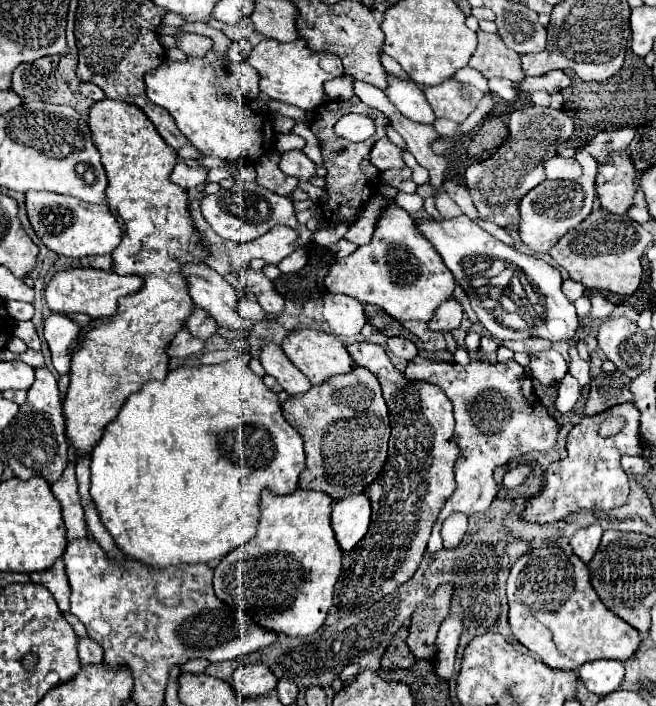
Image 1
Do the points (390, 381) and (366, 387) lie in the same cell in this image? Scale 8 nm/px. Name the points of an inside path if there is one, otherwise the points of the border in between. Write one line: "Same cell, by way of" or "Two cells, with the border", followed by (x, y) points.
Two cells, with the border (355, 365), (370, 370), (376, 376), (387, 404), (391, 436), (385, 465)

